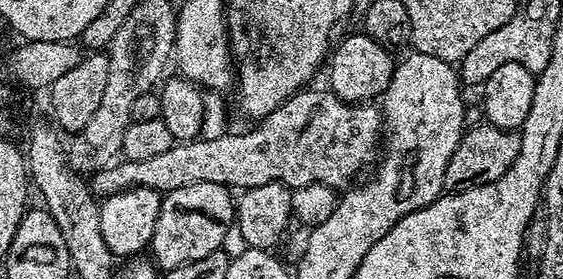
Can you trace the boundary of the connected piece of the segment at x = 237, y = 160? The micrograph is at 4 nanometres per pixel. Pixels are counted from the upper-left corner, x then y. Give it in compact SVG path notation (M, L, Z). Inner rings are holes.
M304 88L293 97L286 98L283 105L277 107L269 116L260 119L252 125L255 126L252 130L247 130L244 134L226 132L216 139L205 139L200 136L193 142L176 142L173 148L169 148L169 152L153 156L149 160L132 162L123 160L116 165L106 166L90 179L91 193L96 196L108 196L122 190L149 188L158 190L160 195L164 195L177 188L189 188L189 184L221 184L242 192L270 182L282 182L288 188L314 182L336 188L350 187L360 177L358 174L367 165L370 167L380 153L383 130L380 107L375 104L343 102L327 88L311 89Z

